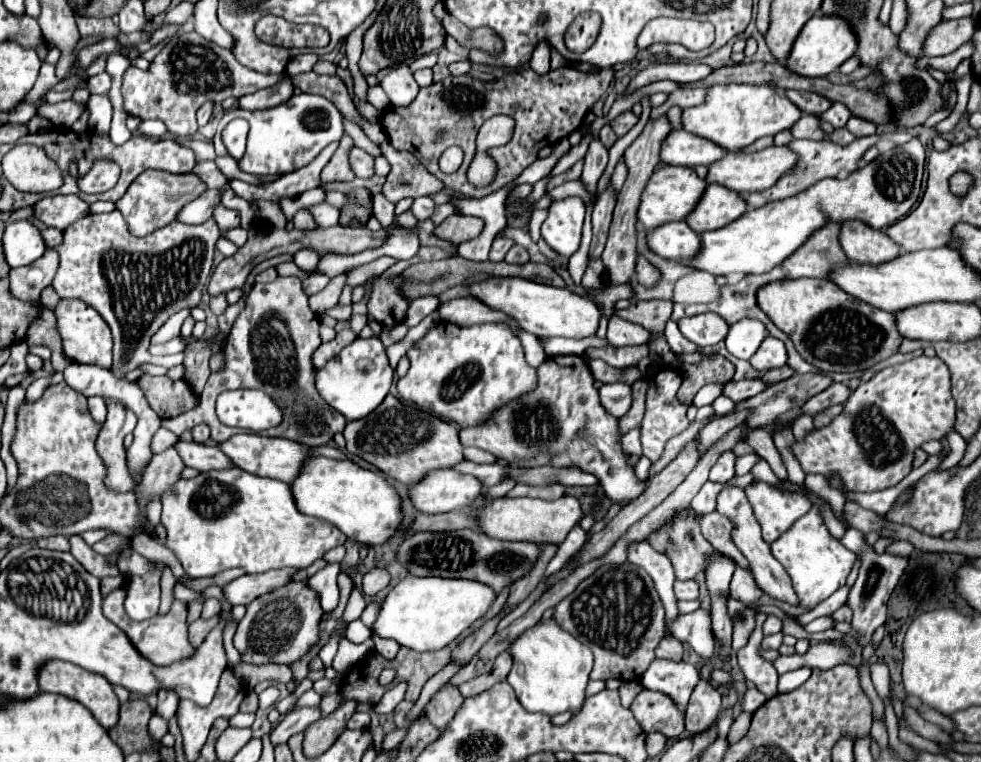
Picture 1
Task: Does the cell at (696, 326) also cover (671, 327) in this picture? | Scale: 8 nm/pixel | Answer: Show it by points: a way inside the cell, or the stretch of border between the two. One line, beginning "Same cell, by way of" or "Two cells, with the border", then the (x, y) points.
Two cells, with the border (678, 322), (682, 335), (684, 335), (686, 339), (692, 341), (692, 343), (695, 343), (699, 348)

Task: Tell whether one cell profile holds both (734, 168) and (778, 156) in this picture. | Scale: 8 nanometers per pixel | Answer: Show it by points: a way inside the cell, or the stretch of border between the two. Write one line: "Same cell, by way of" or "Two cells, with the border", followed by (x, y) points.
Same cell, by way of (755, 170)

